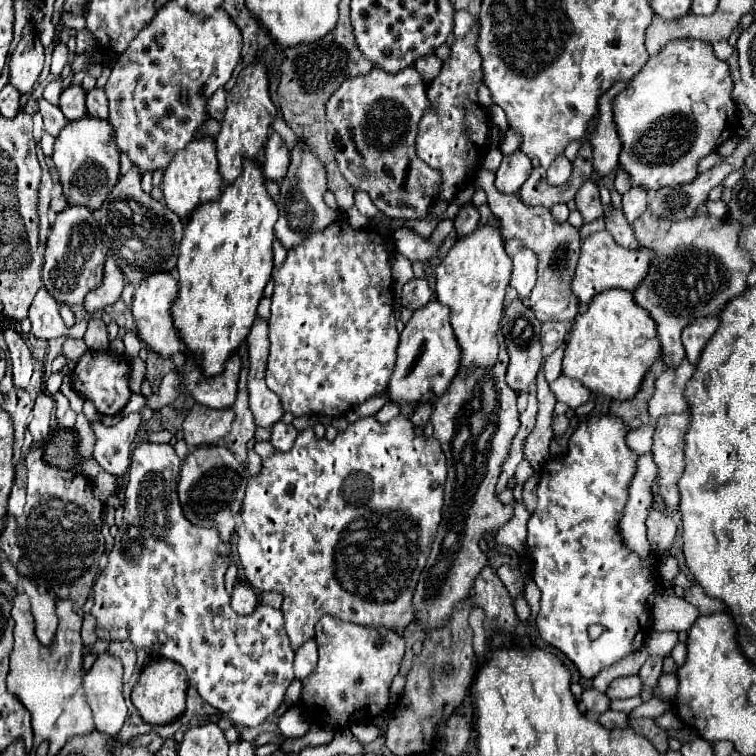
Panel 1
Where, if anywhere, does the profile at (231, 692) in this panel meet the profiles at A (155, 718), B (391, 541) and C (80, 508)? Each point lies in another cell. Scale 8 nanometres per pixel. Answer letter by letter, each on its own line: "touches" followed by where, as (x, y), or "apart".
A: touches (178, 665)
B: touches (285, 632)
C: touches (94, 582)

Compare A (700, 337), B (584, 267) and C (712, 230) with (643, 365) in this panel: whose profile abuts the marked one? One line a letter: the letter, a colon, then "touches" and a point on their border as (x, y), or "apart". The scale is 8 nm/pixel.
A: apart
B: touches (607, 290)
C: touches (655, 324)

